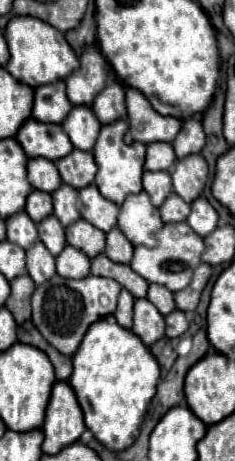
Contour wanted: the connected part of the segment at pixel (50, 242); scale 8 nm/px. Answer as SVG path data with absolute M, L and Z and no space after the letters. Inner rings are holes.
M47 216L45 220L41 220L37 224L39 230L39 238L41 242L47 246L47 250L57 256L63 248L65 248L65 228L61 226L61 222L57 222L57 216Z

